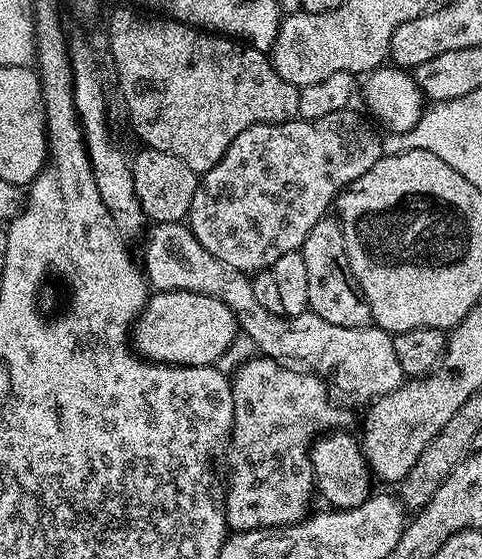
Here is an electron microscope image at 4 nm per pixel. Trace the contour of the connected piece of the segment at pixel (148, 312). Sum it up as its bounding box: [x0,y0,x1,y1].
[130,291,238,367]

